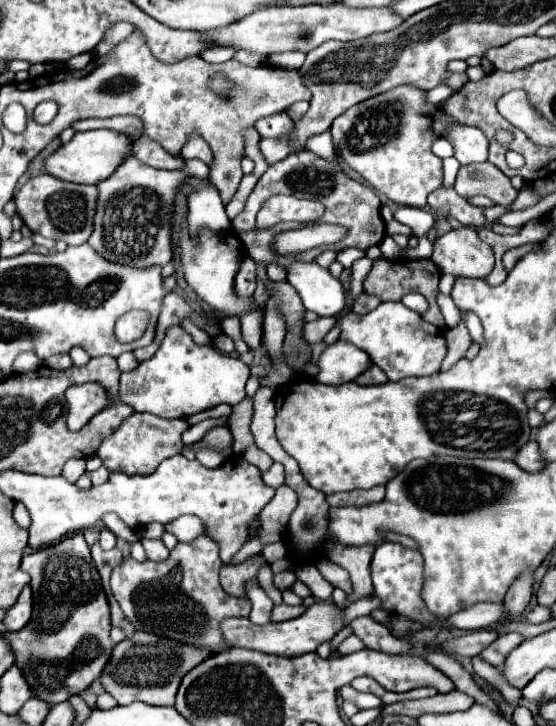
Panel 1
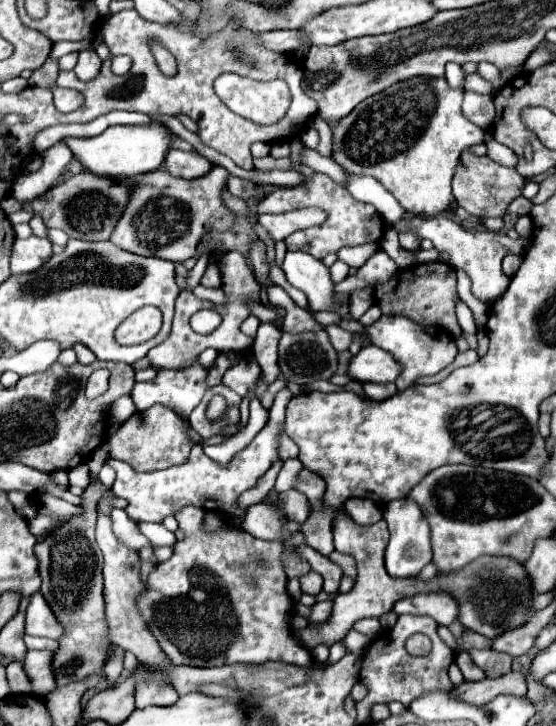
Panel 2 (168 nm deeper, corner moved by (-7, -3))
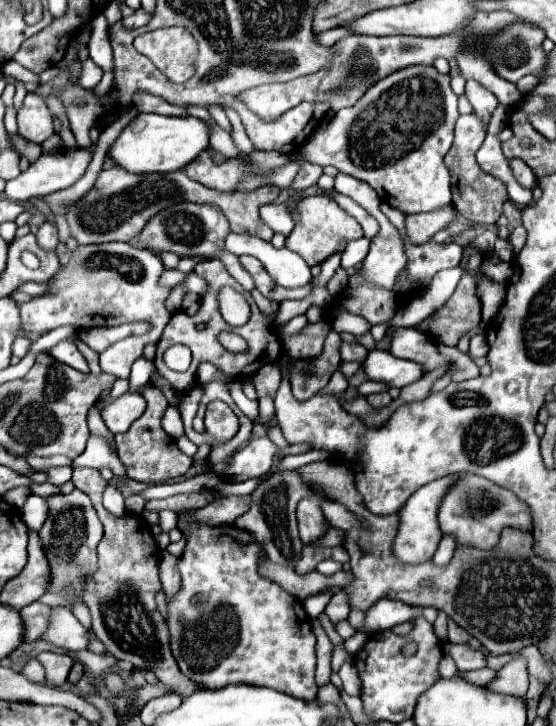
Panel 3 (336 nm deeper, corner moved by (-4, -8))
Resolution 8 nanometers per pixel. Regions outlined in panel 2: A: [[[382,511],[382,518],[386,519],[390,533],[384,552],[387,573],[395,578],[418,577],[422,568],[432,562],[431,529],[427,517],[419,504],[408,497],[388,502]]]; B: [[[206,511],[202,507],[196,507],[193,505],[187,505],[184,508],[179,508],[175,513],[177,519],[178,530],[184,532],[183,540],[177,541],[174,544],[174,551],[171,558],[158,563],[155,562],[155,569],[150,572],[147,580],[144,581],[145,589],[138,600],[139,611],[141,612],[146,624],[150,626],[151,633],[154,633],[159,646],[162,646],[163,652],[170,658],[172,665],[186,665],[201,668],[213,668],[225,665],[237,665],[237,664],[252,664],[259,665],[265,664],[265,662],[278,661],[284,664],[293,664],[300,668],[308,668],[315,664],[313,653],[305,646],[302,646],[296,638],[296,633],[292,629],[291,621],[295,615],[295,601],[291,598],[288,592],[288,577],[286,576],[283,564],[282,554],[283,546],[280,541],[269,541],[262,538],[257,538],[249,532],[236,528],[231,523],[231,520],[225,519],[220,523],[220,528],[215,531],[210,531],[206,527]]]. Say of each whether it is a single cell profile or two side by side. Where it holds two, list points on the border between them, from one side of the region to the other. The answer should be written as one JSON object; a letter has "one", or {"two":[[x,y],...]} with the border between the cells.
{"A":"one","B":"one"}

